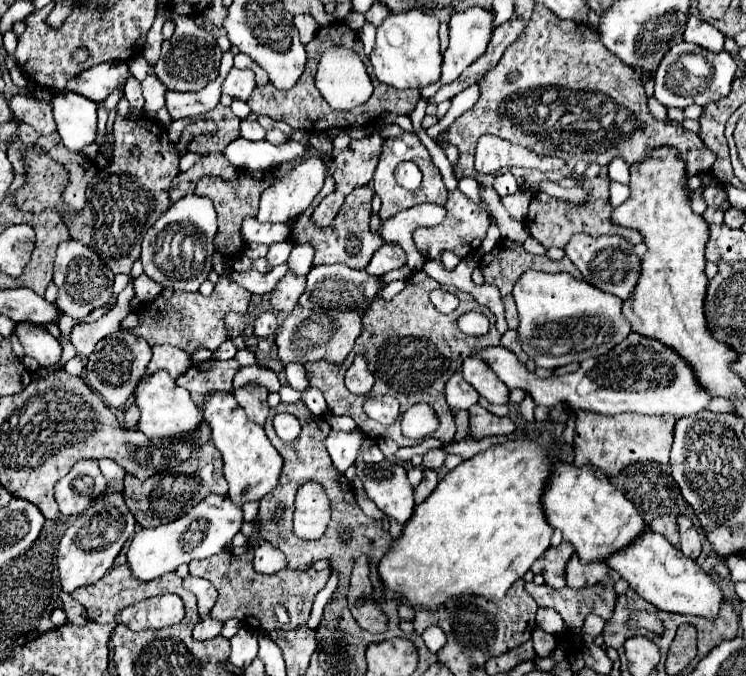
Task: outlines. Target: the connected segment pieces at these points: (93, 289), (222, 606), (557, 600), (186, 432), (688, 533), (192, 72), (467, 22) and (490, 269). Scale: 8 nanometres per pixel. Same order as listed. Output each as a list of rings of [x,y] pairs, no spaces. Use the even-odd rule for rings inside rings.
[[[67,239],[59,243],[55,255],[53,281],[59,287],[59,297],[55,303],[63,313],[81,319],[93,309],[103,307],[113,293],[113,277],[115,275],[111,273],[111,269],[107,269],[107,265],[103,265],[103,261],[99,261],[97,253],[87,249],[87,245],[81,245],[81,241]]]
[[[241,547],[241,549],[227,549],[221,553],[213,555],[204,560],[193,560],[189,563],[189,575],[193,577],[203,577],[209,579],[219,597],[211,609],[211,617],[217,621],[227,621],[227,619],[237,619],[243,627],[255,629],[269,633],[273,629],[289,631],[295,627],[301,627],[307,623],[311,605],[315,595],[325,587],[331,571],[315,571],[315,569],[305,569],[305,571],[289,571],[283,569],[273,575],[263,575],[253,569],[253,549],[251,547]],[[285,605],[289,613],[289,623],[281,625],[275,615],[275,607]]]
[[[527,583],[525,589],[537,601],[539,607],[551,607],[561,613],[567,627],[581,627],[587,611],[609,621],[615,607],[615,591],[611,583],[601,583],[583,589],[565,587],[561,591],[555,591],[549,585]]]
[[[167,371],[153,373],[149,377],[141,377],[139,385],[135,387],[135,405],[141,413],[139,419],[139,429],[149,437],[149,439],[163,439],[163,437],[191,437],[191,433],[197,429],[197,425],[203,419],[203,413],[195,407],[191,401],[191,395],[187,389],[179,387],[175,379]]]
[[[677,517],[677,525],[681,533],[681,551],[695,561],[701,553],[701,537],[687,517]]]
[[[179,17],[179,21],[175,21],[173,37],[163,41],[163,55],[155,65],[155,73],[159,81],[171,91],[199,91],[207,83],[215,81],[215,77],[219,75],[219,63],[221,49],[215,39],[207,31],[197,27],[191,17]]]
[[[471,7],[463,13],[455,13],[451,17],[451,31],[449,31],[449,49],[443,53],[443,67],[441,67],[441,79],[433,85],[420,90],[423,97],[433,97],[433,93],[439,91],[439,87],[453,83],[459,79],[459,75],[477,59],[485,53],[485,47],[491,39],[491,21],[493,21],[493,11],[485,11],[481,7]]]
[[[501,239],[501,241],[499,241],[489,253],[483,255],[483,259],[481,259],[481,263],[479,263],[479,269],[483,271],[485,283],[499,287],[499,291],[501,291],[501,299],[503,299],[503,303],[505,303],[505,317],[507,317],[507,325],[509,325],[509,329],[517,329],[517,323],[519,323],[519,319],[517,319],[517,309],[515,309],[515,303],[513,303],[513,295],[511,295],[511,289],[513,289],[515,281],[517,281],[525,271],[529,271],[529,269],[537,269],[537,271],[545,271],[545,273],[567,271],[567,273],[573,275],[575,279],[581,279],[579,269],[571,263],[569,257],[563,257],[561,261],[551,261],[551,259],[547,259],[545,255],[535,257],[535,255],[527,253],[527,251],[523,249],[523,245],[519,245],[517,241],[507,241],[507,239]]]

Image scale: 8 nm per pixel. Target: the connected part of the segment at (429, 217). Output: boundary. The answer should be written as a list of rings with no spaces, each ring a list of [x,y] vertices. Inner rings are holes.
[[[431,203],[415,205],[405,211],[399,211],[395,217],[387,219],[385,223],[381,221],[381,237],[387,243],[397,243],[407,253],[409,269],[419,271],[425,259],[417,253],[411,235],[417,227],[435,227],[443,223],[443,217],[445,217],[445,207],[441,205],[431,205]]]

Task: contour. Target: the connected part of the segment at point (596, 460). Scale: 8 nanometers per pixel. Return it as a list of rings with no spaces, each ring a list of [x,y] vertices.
[[[575,411],[575,465],[593,465],[607,477],[617,477],[637,461],[669,463],[675,417],[605,417],[591,411]]]

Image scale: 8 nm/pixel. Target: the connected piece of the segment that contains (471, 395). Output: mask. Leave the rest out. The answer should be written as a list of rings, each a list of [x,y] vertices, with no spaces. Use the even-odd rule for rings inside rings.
[[[459,371],[447,381],[445,397],[447,397],[447,403],[451,409],[469,409],[479,399],[475,389],[471,389],[471,385],[467,385],[467,381],[463,381],[463,375]]]

